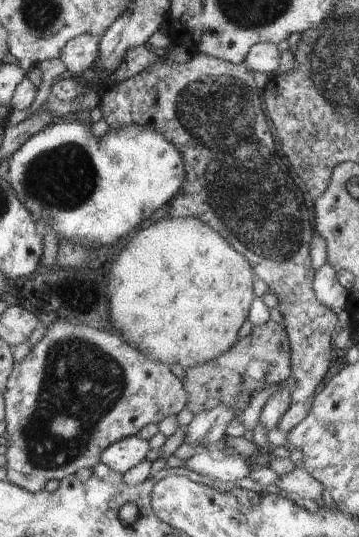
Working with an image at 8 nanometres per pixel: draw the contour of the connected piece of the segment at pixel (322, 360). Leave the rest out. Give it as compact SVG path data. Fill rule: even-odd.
M194 53L191 60L186 63L177 63L171 60L165 60L161 63L155 62L129 79L115 82L114 85L107 88L107 91L105 90L103 96L100 97L98 105L100 105L102 118L107 121L107 125L109 125L111 131L118 132L121 128L133 124L151 127L156 132L162 133L165 139L177 148L177 151L182 155L185 177L181 184L181 189L173 196L171 203L169 201L168 217L173 219L200 219L203 223L212 227L229 242L230 246L233 246L241 255L247 258L249 265L253 268L255 277L265 282L270 291L278 297L279 303L277 308L281 312L281 315L283 315L283 327L290 341L292 377L296 380L296 385L290 388L291 405L280 417L280 421L275 429L285 431L285 433L291 431L310 412L315 388L322 387L322 380L325 379L325 373L329 371L329 363L333 363L334 339L337 337L338 330L341 327L338 324L337 312L327 307L324 303L321 303L315 295L313 280L316 270L311 266L311 258L309 257L311 248L310 241L314 235L313 211L307 209L307 205L305 204L306 193L290 168L290 160L285 156L283 157L283 155L271 153L273 147L275 147L275 139L273 139L273 135L271 134L271 127L269 127L269 121L267 121L268 115L264 110L262 91L255 84L253 72L247 69L244 62L234 64L207 54Z

